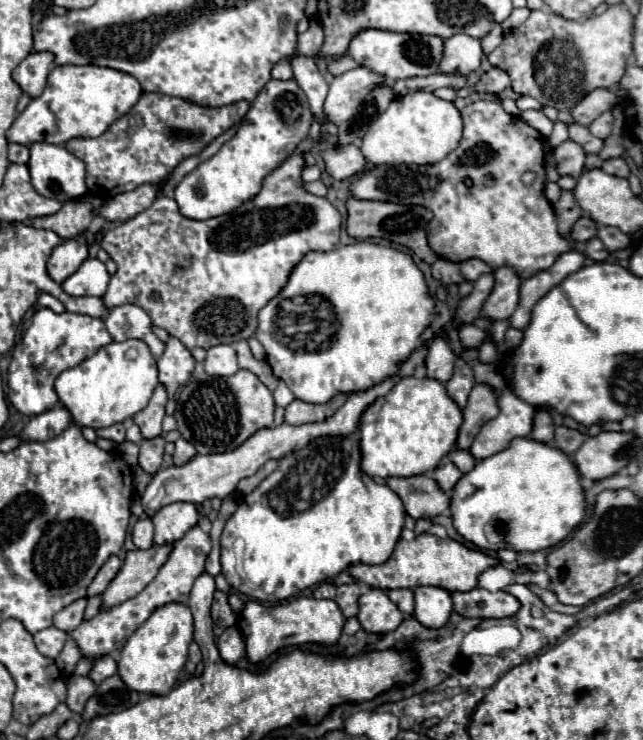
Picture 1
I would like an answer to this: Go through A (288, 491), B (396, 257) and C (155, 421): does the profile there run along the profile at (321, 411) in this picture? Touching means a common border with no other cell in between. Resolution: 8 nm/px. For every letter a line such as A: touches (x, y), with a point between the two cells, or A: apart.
A: apart
B: touches (323, 402)
C: apart

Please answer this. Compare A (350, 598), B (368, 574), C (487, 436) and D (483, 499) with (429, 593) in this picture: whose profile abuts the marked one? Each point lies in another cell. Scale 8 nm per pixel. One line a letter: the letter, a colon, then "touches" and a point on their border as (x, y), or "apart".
A: apart
B: touches (433, 585)
C: apart
D: apart

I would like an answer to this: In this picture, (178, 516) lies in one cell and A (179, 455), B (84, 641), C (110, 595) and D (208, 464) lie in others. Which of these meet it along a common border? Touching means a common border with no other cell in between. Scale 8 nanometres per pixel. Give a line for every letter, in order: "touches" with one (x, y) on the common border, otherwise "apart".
A: apart
B: touches (185, 533)
C: touches (163, 544)
D: touches (176, 501)

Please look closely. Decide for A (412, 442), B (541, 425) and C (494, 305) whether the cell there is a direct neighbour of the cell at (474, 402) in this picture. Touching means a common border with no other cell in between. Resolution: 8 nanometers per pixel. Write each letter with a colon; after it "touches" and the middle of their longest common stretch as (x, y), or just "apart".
A: touches (459, 428)
B: apart
C: apart

